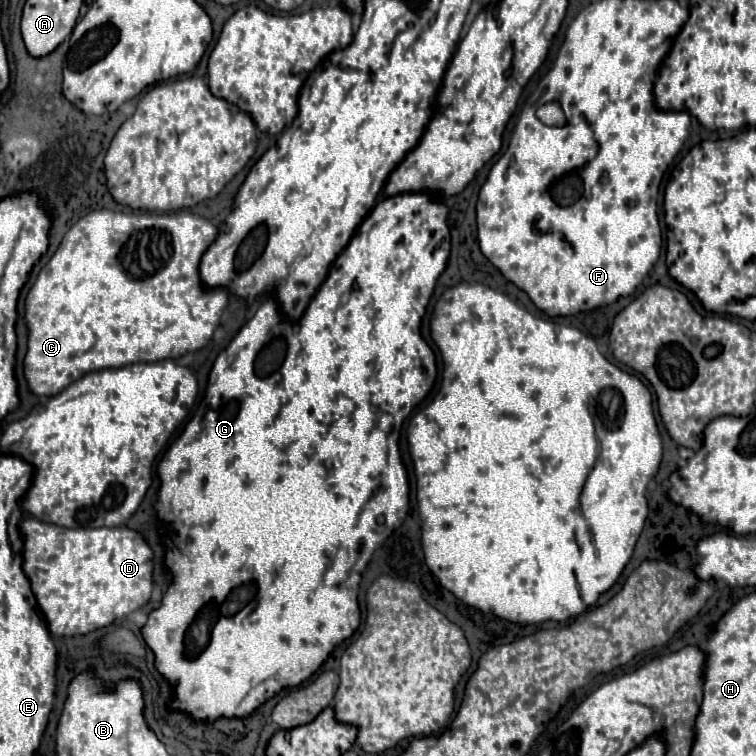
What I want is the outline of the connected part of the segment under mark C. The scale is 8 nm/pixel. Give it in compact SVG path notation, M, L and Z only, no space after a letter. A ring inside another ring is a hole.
M97 210L89 212L89 216L83 216L67 234L65 240L61 242L59 250L53 254L53 258L47 262L47 266L41 268L33 288L27 294L25 300L25 320L29 326L29 342L27 342L27 356L25 356L25 378L31 388L31 392L39 396L55 396L61 392L61 388L69 386L73 380L79 380L87 372L97 372L105 368L121 368L127 364L135 362L153 362L153 360L165 360L165 358L179 358L187 352L195 352L203 348L223 314L223 310L229 304L231 292L227 288L205 288L199 276L199 262L205 250L213 244L217 238L217 226L211 224L207 218L195 216L189 210L182 210L174 214L125 214L125 212L115 212L115 210Z

